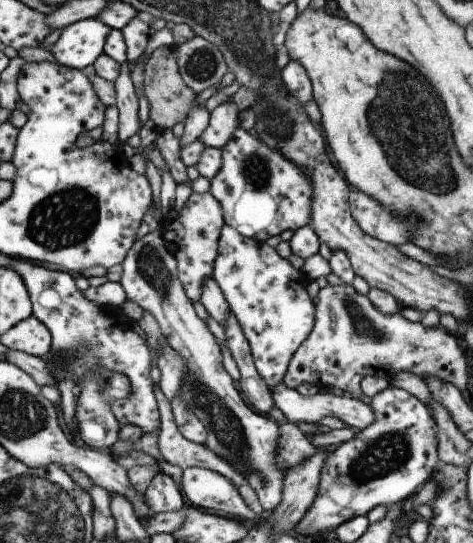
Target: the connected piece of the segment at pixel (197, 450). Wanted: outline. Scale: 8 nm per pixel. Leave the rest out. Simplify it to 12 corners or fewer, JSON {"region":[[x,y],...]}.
{"region":[[153,391],[160,413],[159,451],[182,470],[220,473],[237,487],[245,477],[205,443],[179,433],[170,399]]}

